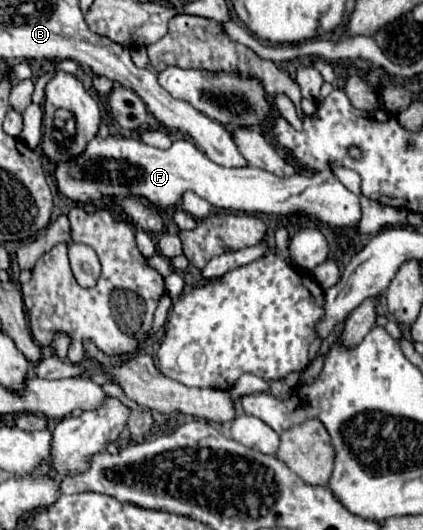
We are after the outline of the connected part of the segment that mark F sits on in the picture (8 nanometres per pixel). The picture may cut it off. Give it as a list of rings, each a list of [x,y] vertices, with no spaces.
[[[95,137],[83,155],[79,155],[73,161],[59,163],[55,169],[57,177],[57,187],[59,191],[77,203],[89,203],[101,199],[101,195],[109,197],[145,197],[149,203],[159,205],[159,207],[177,207],[181,203],[181,195],[185,191],[193,191],[201,199],[205,199],[211,207],[215,209],[227,209],[227,211],[243,211],[243,213],[265,213],[265,215],[305,215],[311,217],[313,221],[331,225],[331,227],[347,227],[355,229],[359,219],[361,219],[361,207],[359,207],[359,197],[351,193],[335,175],[331,169],[317,171],[315,175],[303,175],[303,173],[293,173],[289,177],[277,177],[269,171],[257,169],[257,167],[241,167],[241,169],[227,169],[221,165],[215,165],[211,159],[207,159],[191,141],[179,139],[175,141],[169,149],[157,149],[141,139],[125,139],[125,137]]]

